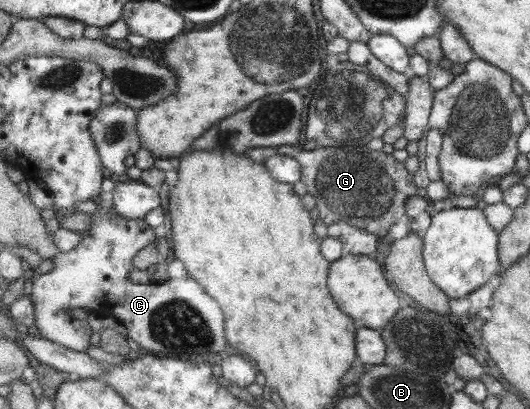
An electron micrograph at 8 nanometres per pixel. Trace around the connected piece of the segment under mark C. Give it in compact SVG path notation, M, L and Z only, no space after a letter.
M101 192L98 194L98 196L96 196L96 198L94 198L93 202L96 206L96 212L90 215L90 226L88 226L86 230L82 230L82 232L79 233L80 241L78 241L78 244L68 252L56 253L55 256L51 258L53 268L50 270L50 272L32 278L32 288L29 296L30 303L32 303L34 317L33 325L39 330L39 336L46 340L46 328L48 328L48 322L52 322L52 318L54 318L54 316L62 316L62 310L64 310L64 308L76 310L88 309L89 313L101 315L102 317L111 316L114 318L117 322L119 322L119 324L122 324L122 326L126 328L128 334L127 338L134 340L134 342L136 342L140 348L149 350L156 356L189 360L197 358L198 355L200 355L200 352L220 352L220 350L224 348L224 330L222 330L222 312L220 312L220 308L218 308L218 304L216 304L215 300L212 299L210 295L207 295L206 292L203 291L203 286L196 284L196 281L193 278L190 278L190 284L182 284L182 286L178 288L178 294L170 290L170 284L158 284L156 282L139 284L127 279L126 277L128 272L133 270L132 262L134 261L135 254L139 253L146 245L152 245L154 243L156 231L148 226L148 224L145 224L145 220L143 218L120 218L120 216L116 214L109 194Z

